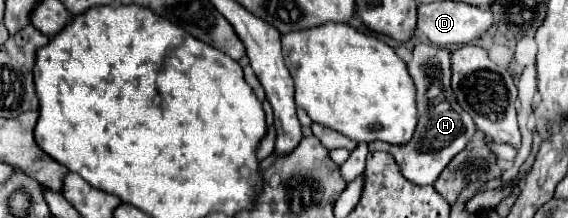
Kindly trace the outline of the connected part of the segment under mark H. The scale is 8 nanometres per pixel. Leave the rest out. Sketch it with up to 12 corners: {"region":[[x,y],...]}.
{"region":[[419,43],[407,69],[417,133],[395,157],[433,185],[475,133],[453,97],[447,49]]}

